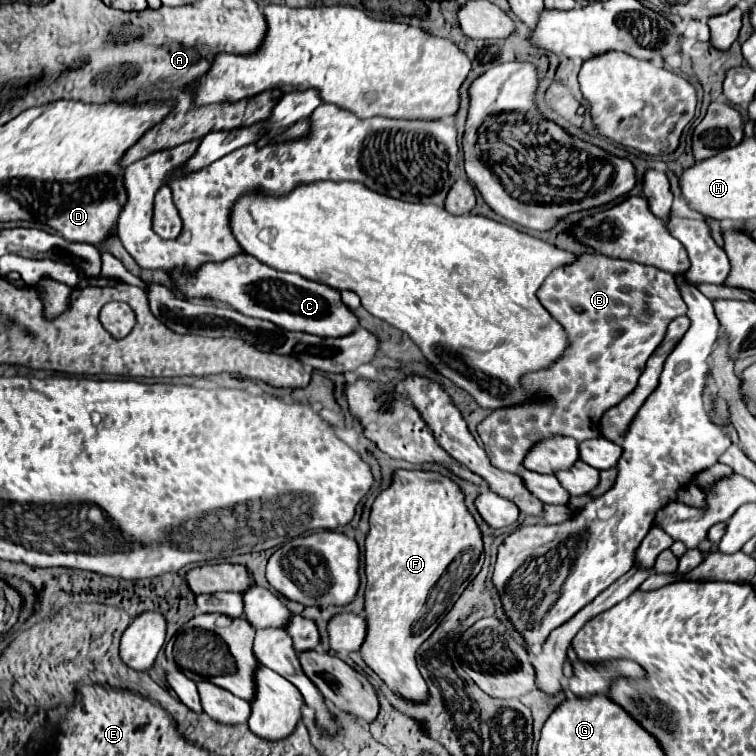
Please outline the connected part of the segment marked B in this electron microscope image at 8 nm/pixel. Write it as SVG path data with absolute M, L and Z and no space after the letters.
M597 253L581 255L577 257L577 263L553 271L549 279L545 279L539 291L539 299L541 303L545 303L549 313L553 313L553 317L561 321L563 327L567 327L569 335L573 335L573 343L569 351L565 351L565 355L559 359L559 363L553 363L553 367L549 367L549 371L539 371L523 379L525 387L529 387L537 395L545 399L551 397L555 401L551 407L547 407L547 401L531 401L517 407L497 409L477 427L479 437L485 443L485 451L489 455L491 465L509 473L519 473L525 451L529 451L529 447L537 439L543 439L555 433L569 435L577 441L599 437L601 415L617 401L621 401L625 395L629 395L629 391L633 391L641 371L645 369L647 359L663 341L667 325L675 317L687 313L687 305L671 273L665 273L657 267L633 263L633 261L609 259Z

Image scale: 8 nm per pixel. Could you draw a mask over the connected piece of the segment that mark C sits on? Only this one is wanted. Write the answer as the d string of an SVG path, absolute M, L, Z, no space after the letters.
M245 253L221 263L207 263L199 267L193 277L177 275L177 287L189 297L211 297L217 303L231 305L243 315L277 323L287 331L309 331L323 337L343 337L359 327L359 317L341 301L337 289L309 281L301 275L275 271Z

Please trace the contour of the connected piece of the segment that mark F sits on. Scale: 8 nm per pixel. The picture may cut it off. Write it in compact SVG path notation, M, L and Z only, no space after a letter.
M397 471L395 481L389 489L385 489L373 503L371 517L369 517L369 533L365 539L365 605L363 615L367 621L367 635L359 649L361 659L365 665L391 689L395 695L409 703L427 703L429 691L427 683L421 677L415 661L415 653L421 643L435 631L431 629L433 623L427 625L427 597L437 579L445 573L449 563L462 554L472 549L483 551L481 531L475 519L469 515L461 489L447 477L437 473L425 471Z

